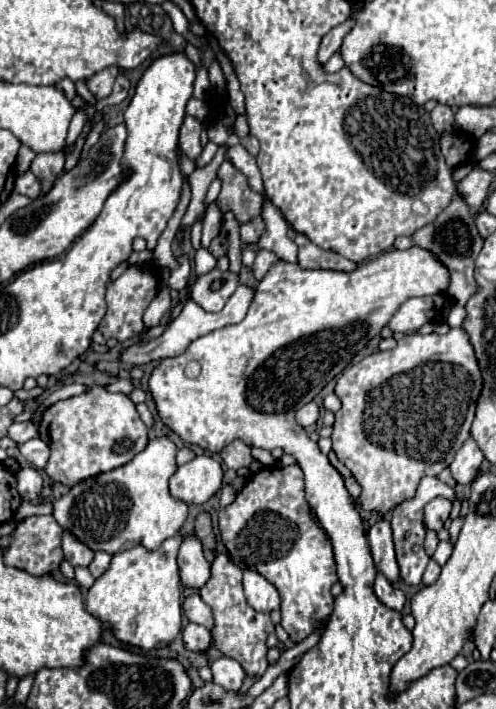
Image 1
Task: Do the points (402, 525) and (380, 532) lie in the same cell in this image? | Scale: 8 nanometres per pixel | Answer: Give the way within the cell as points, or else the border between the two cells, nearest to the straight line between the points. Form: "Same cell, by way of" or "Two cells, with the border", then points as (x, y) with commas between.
Two cells, with the border (390, 522), (391, 529), (393, 530), (393, 543), (395, 546), (395, 553), (397, 563), (400, 569), (401, 579)

